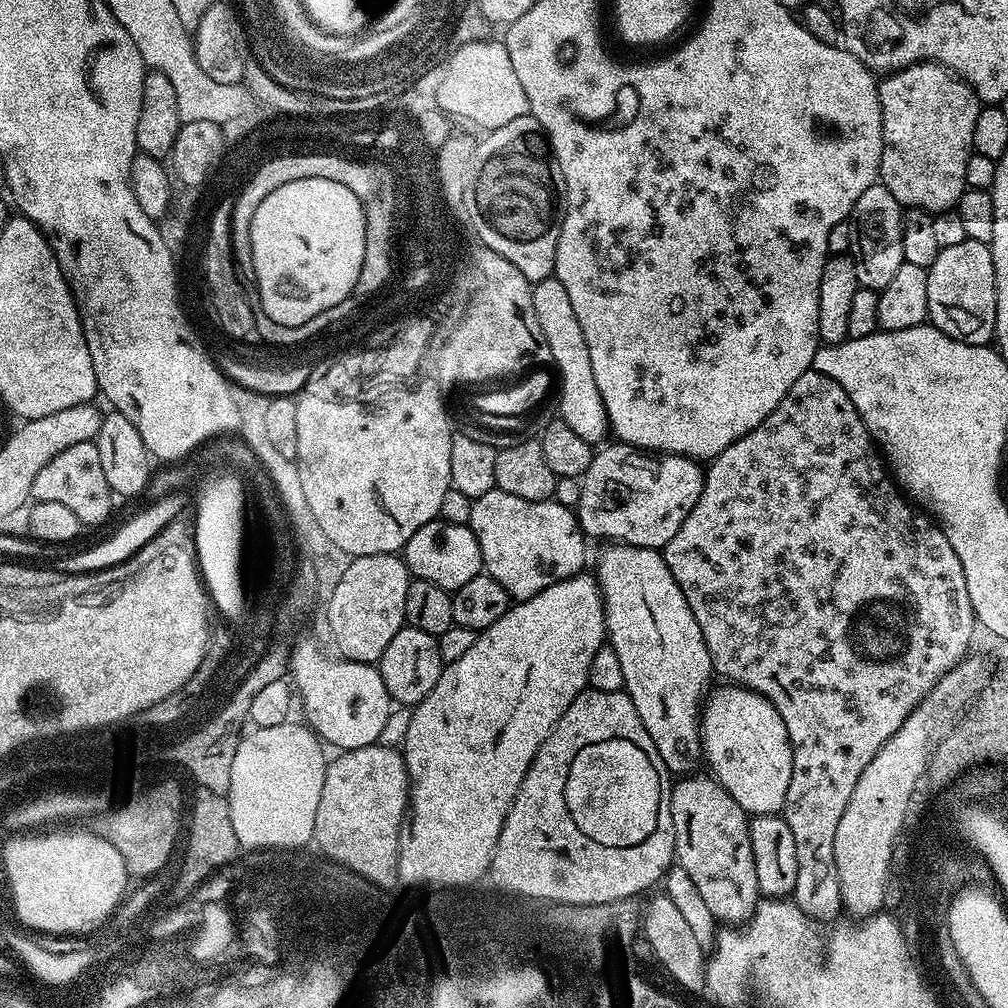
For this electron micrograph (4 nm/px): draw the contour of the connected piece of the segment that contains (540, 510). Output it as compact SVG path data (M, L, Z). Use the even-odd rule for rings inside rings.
M494 487L472 502L467 525L471 528L474 538L478 538L478 546L484 563L483 571L495 578L508 591L513 601L529 600L534 594L546 590L546 586L554 586L554 582L562 582L571 576L579 576L585 571L586 537L580 529L577 513L554 499L514 498L514 494L506 494L500 488Z

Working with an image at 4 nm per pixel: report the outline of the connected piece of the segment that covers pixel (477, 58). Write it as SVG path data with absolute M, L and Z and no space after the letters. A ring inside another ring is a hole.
M501 41L495 45L469 45L452 52L454 58L440 85L440 104L479 120L480 124L506 126L506 122L514 122L514 118L529 115L526 90L522 90L522 82L518 82L518 74L514 74L510 54L499 48Z

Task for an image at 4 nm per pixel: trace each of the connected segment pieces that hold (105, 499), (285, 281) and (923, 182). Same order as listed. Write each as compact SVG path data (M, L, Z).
M78 442L70 450L62 450L34 478L32 496L37 501L62 502L73 514L78 514L81 525L100 524L112 512L114 493L102 474L102 461L98 459L98 450L93 442Z
M308 177L301 181L288 182L280 186L266 197L259 197L258 205L252 212L252 225L248 228L248 240L252 243L252 265L250 271L254 277L254 289L260 295L258 306L274 322L278 322L287 328L297 328L316 314L328 311L332 306L345 302L353 295L355 283L358 282L359 271L362 270L363 255L366 251L366 222L364 221L364 212L362 202L359 201L353 192L343 185L342 182L330 181L329 178Z
M917 62L908 68L889 72L879 81L878 87L884 135L879 183L890 190L905 209L921 208L923 212L933 214L955 209L960 196L968 188L966 162L970 162L974 154L974 122L978 122L982 107L976 91L943 64L935 62Z

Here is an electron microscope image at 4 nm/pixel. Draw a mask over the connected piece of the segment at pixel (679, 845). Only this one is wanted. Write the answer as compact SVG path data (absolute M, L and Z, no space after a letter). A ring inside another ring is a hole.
M690 774L673 785L671 820L675 831L675 859L694 884L704 888L717 921L745 923L760 900L749 815L713 777ZM724 920L724 921L722 921Z

